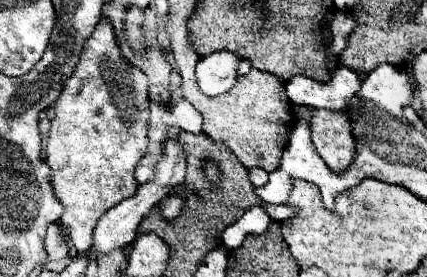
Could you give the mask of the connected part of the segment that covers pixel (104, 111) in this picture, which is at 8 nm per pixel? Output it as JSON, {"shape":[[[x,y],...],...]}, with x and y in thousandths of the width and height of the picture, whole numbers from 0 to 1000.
{"shape":[[[237,65],[218,123],[194,159],[176,260],[148,296],[143,347],[124,375],[129,426],[119,433],[119,469],[105,534],[105,585],[119,606],[119,679],[133,722],[148,736],[143,809],[162,838],[157,845],[162,881],[171,881],[185,917],[208,895],[213,838],[232,801],[232,787],[283,722],[316,708],[326,679],[311,635],[326,578],[344,556],[344,462],[349,462],[344,318],[349,303],[340,260],[311,238],[283,195],[265,87],[255,87],[255,65]]]}

